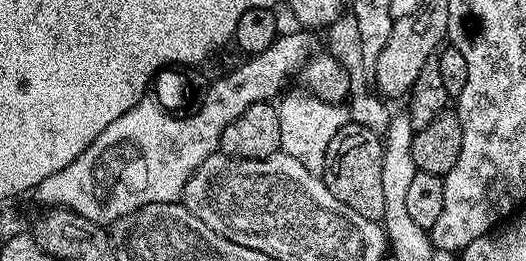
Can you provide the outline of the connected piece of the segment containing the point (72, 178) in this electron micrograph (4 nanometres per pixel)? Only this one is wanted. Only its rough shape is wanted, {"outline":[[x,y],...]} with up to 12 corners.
{"outline":[[281,32],[197,113],[155,99],[42,179],[41,206],[105,227],[175,202],[246,107],[317,48]]}

